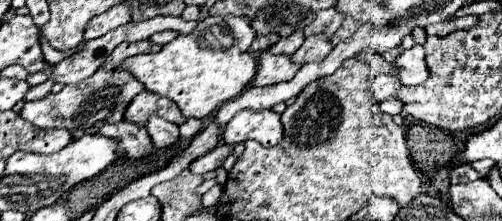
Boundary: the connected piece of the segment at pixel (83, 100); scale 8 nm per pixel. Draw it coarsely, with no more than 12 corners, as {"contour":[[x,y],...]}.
{"contour":[[150,40],[122,42],[94,76],[26,102],[38,128],[72,140],[120,122],[144,90],[122,62],[158,52]]}

